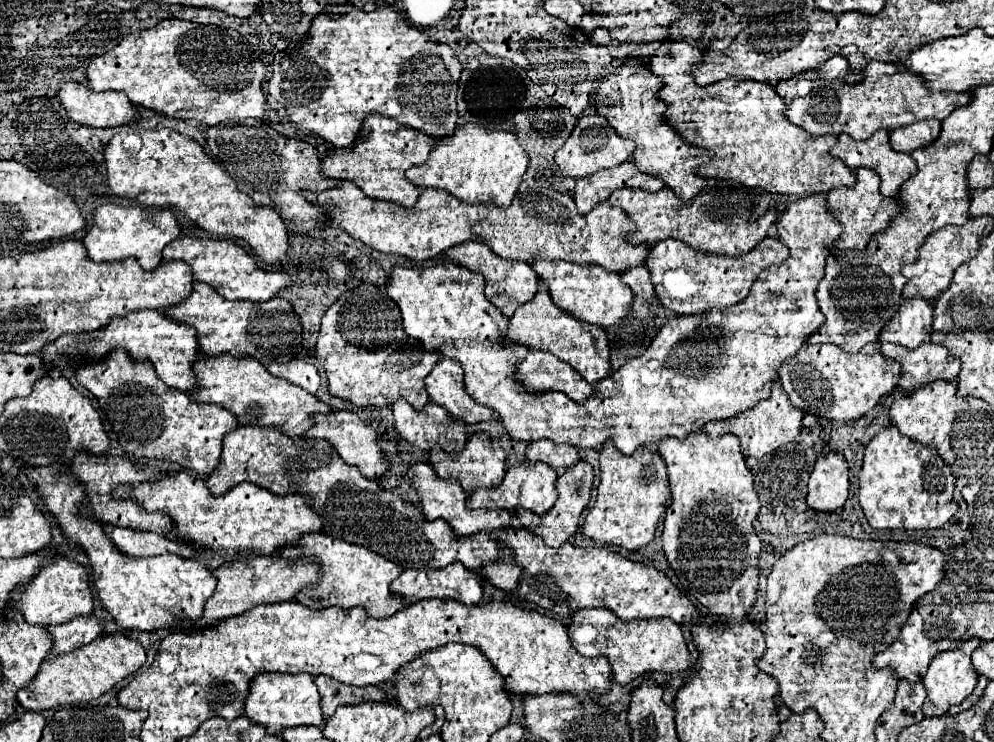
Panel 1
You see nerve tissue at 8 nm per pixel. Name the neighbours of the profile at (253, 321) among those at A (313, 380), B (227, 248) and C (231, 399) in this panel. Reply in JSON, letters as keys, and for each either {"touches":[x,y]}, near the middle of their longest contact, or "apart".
{"A":{"touches":[281,362]},"B":{"touches":[228,298]},"C":{"touches":[236,356]}}

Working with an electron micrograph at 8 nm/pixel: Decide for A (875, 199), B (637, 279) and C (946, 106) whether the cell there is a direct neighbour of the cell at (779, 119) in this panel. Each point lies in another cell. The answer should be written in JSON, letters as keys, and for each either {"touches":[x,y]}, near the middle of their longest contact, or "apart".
{"A":{"touches":[845,186]},"B":"apart","C":{"touches":[796,124]}}

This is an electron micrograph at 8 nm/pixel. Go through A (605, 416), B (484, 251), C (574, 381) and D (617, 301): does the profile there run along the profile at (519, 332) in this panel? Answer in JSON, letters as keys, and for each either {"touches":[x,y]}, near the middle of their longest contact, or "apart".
{"A":{"touches":[512,342]},"B":{"touches":[522,304]},"C":{"touches":[565,362]},"D":{"touches":[570,314]}}

